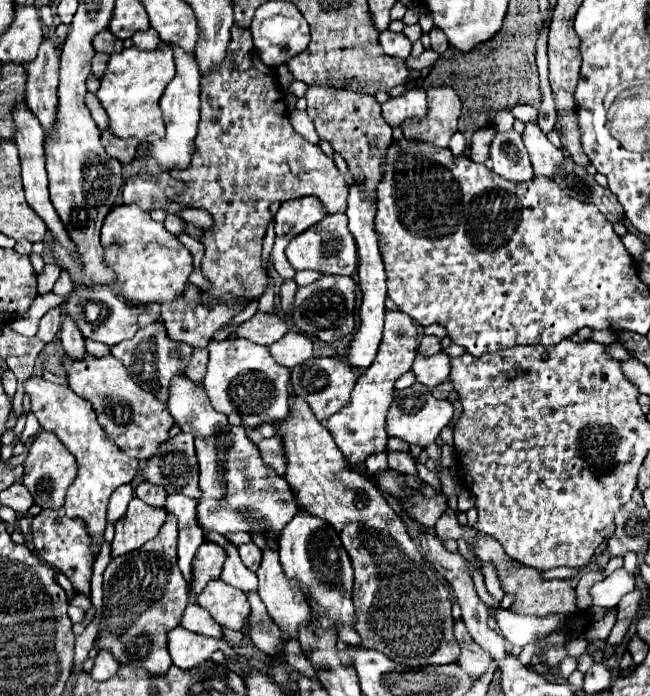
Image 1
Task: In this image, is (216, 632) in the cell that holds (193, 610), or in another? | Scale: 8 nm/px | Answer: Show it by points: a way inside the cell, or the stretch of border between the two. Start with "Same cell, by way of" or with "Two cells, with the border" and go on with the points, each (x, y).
Same cell, by way of (203, 623)

